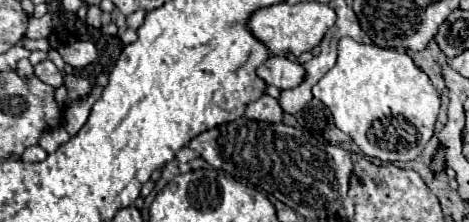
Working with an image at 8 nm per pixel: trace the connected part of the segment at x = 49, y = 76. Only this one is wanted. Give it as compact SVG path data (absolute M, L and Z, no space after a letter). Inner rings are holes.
M49 59L41 61L39 65L35 65L35 75L37 75L43 83L47 83L47 85L51 85L51 87L59 87L59 85L63 83L63 75L59 73L59 69L57 69Z

